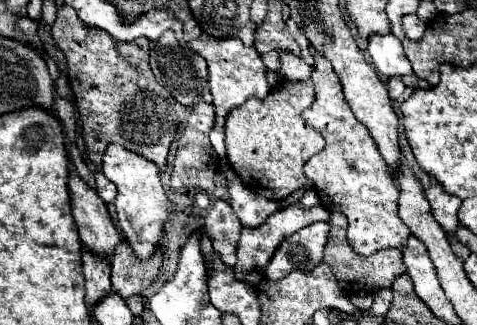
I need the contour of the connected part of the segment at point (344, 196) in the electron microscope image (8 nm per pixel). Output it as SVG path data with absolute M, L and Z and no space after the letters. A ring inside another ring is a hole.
M317 54L311 82L315 86L315 102L305 110L305 122L325 138L325 148L305 164L305 176L313 182L321 204L329 212L341 212L349 220L347 242L349 246L369 256L383 248L403 250L407 238L411 236L409 228L399 218L399 188L391 172L387 170L381 154L375 148L375 142L369 138L367 128L359 124L343 98L341 82L331 66L331 62Z

